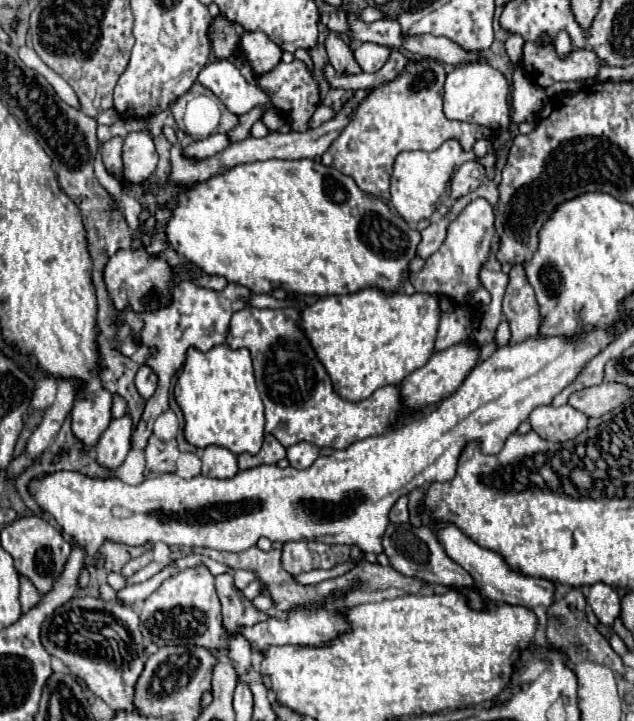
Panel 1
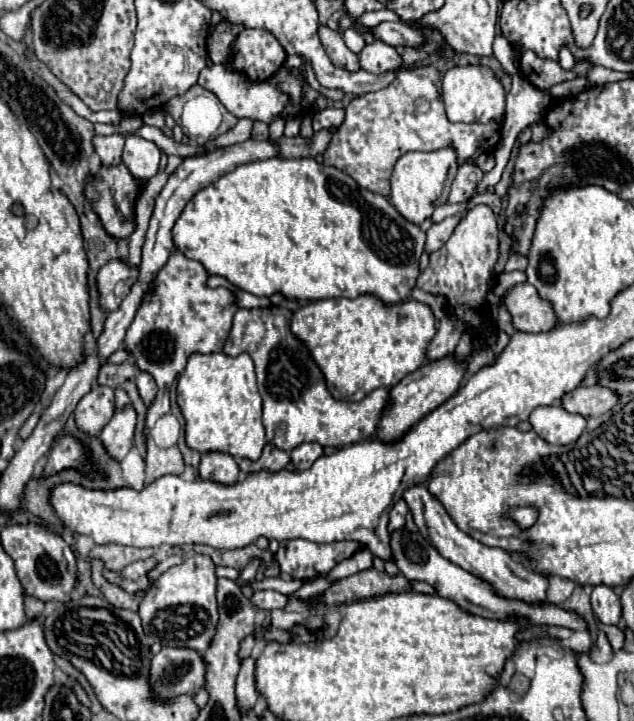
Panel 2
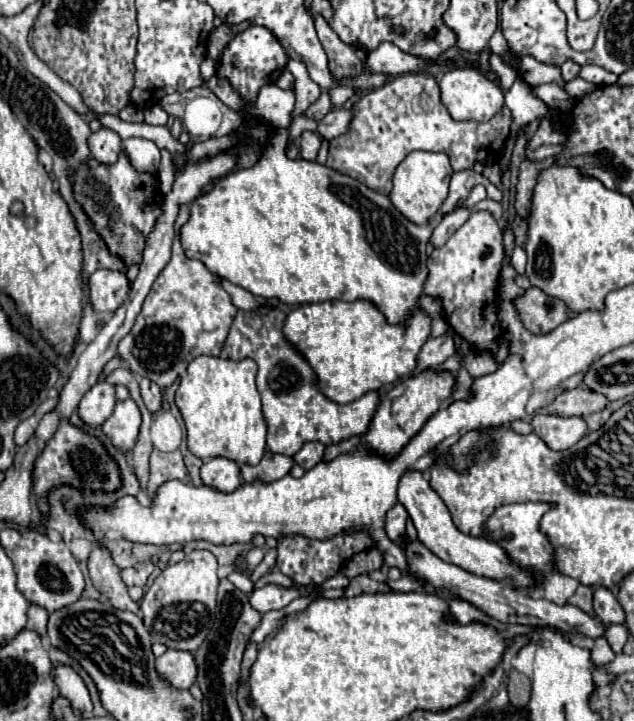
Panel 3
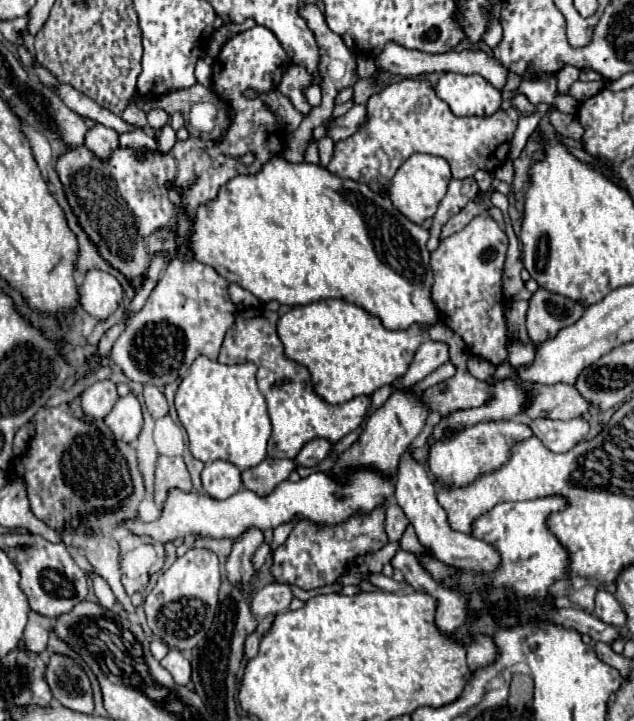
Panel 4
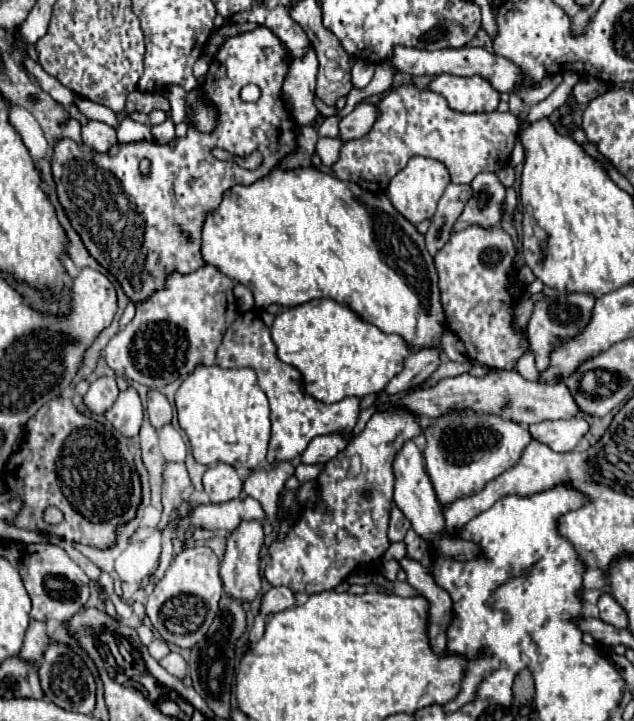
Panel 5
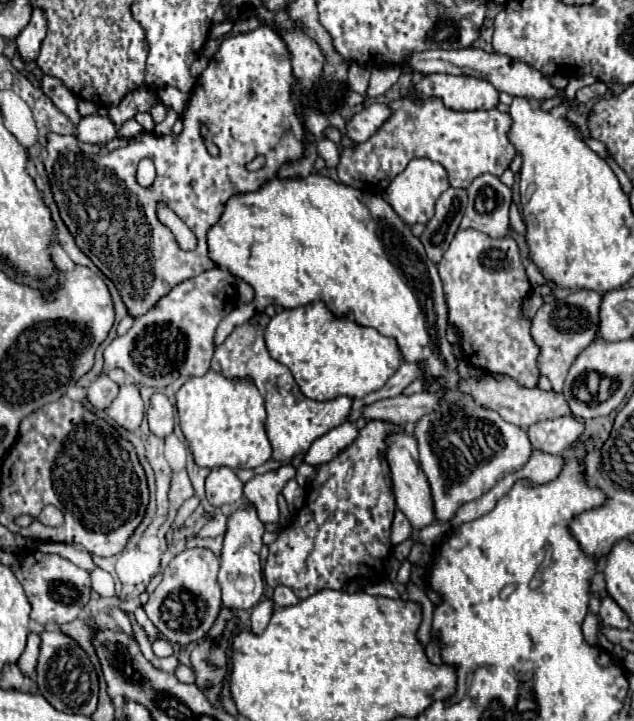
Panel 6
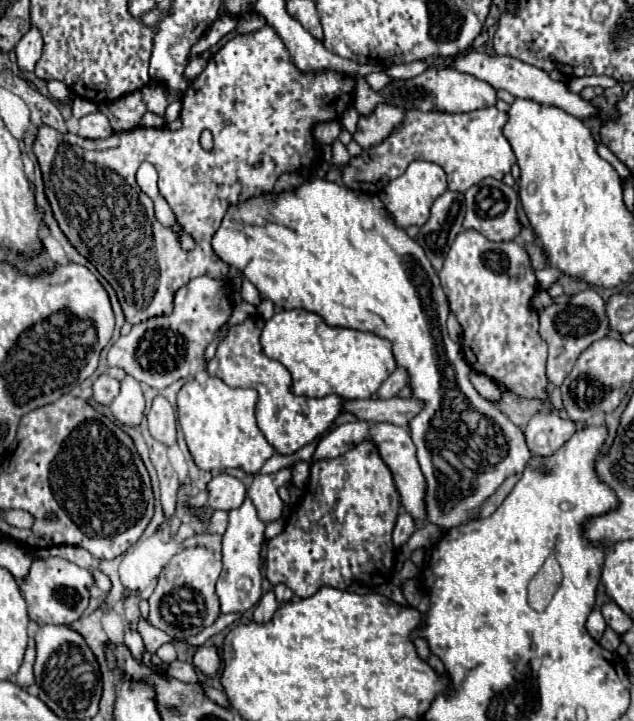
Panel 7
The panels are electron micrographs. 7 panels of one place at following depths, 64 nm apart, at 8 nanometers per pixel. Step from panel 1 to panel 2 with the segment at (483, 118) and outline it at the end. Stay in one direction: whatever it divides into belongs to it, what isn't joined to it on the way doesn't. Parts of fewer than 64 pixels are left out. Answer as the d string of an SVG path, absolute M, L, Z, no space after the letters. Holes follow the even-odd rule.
M456 66L442 78L442 100L450 122L490 122L504 118L504 88L486 66Z

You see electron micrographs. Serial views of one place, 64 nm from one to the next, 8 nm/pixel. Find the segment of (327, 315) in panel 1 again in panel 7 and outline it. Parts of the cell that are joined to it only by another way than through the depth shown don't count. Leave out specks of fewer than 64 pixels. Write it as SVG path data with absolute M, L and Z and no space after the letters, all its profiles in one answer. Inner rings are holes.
M280 310L276 312L262 330L260 336L262 350L268 358L284 364L292 374L292 392L298 396L324 398L336 394L342 398L370 398L378 386L396 370L396 360L392 356L392 344L384 338L374 336L372 332L358 332L348 328L332 328L322 322L318 314L306 310Z

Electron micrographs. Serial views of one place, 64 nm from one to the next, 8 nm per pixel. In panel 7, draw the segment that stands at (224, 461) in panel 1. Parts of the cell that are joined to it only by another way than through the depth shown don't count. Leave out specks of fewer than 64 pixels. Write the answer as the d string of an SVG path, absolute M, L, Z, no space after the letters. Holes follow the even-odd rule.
M218 474L208 484L208 506L212 510L234 510L240 508L240 504L246 498L244 484L230 476L230 474Z

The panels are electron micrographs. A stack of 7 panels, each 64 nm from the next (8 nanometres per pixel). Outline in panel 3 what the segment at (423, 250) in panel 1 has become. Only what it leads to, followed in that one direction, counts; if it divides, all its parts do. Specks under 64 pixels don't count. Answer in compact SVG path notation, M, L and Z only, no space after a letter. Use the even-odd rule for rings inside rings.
M460 206L460 208L456 208L452 214L446 214L444 218L442 218L442 222L434 228L434 232L432 232L432 244L438 248L438 246L442 246L466 220L468 220L468 216L472 214L472 210L470 208L464 208L464 206Z

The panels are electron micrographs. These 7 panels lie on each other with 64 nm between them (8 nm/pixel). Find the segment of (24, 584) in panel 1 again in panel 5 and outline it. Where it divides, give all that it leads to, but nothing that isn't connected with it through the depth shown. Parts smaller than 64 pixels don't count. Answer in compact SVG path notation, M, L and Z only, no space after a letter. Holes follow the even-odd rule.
M32 620L28 626L28 632L26 632L26 638L24 638L24 646L20 650L20 658L28 664L40 662L40 658L46 650L46 642L48 642L46 624Z

